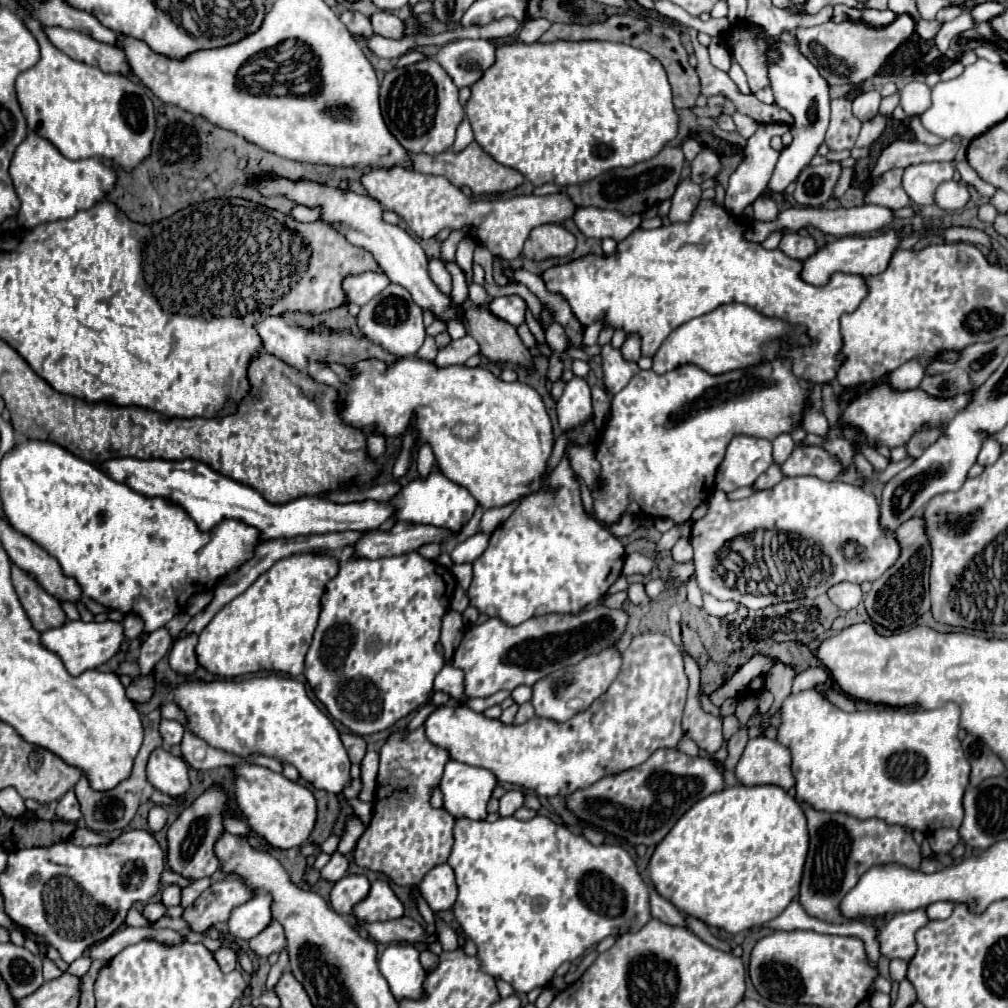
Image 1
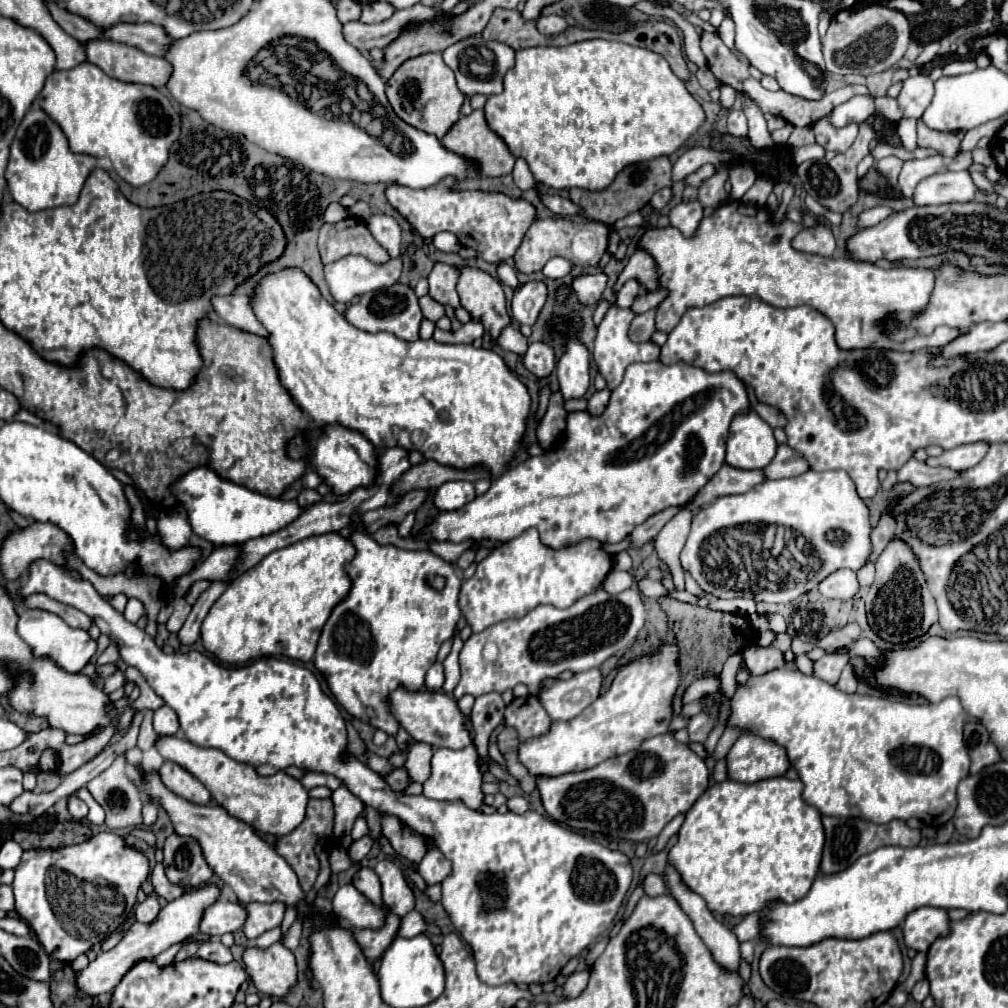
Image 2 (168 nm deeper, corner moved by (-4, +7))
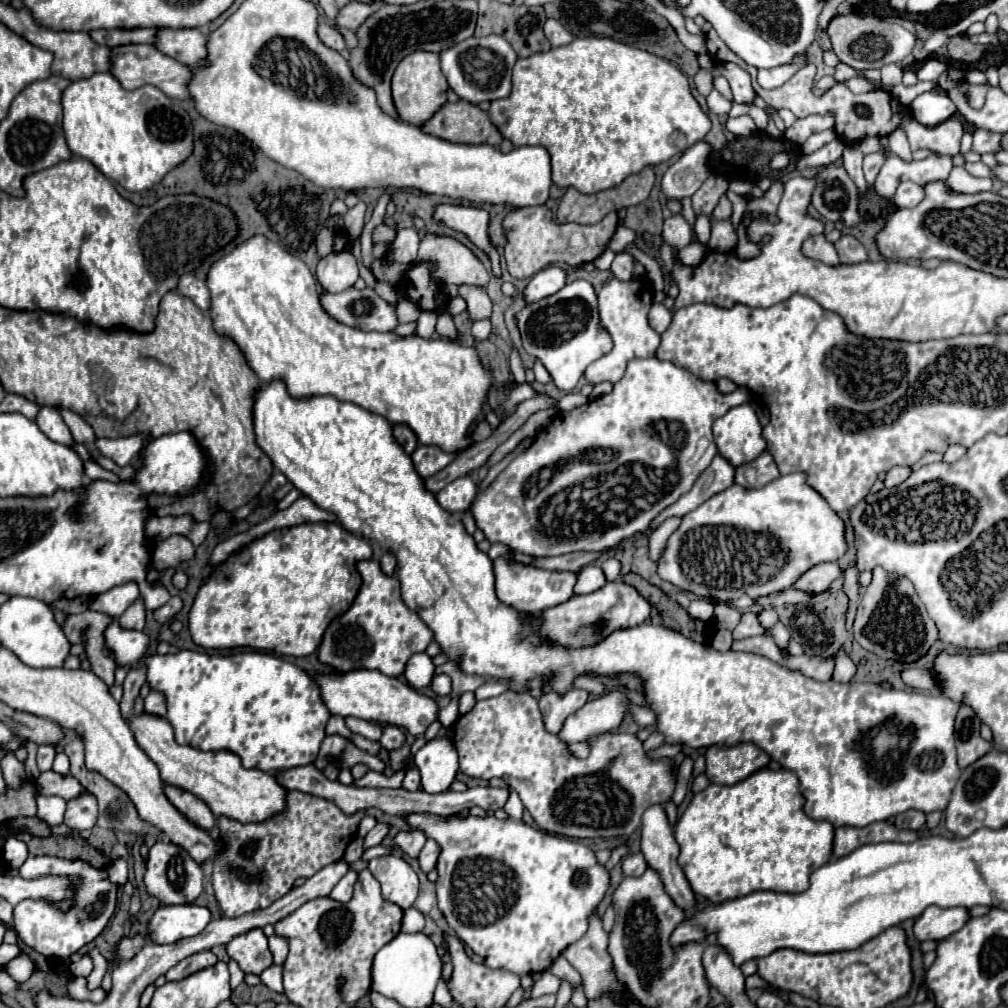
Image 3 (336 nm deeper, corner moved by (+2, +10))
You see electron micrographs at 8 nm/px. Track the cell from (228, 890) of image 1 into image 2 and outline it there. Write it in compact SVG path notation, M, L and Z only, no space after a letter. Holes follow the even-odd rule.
M206 884L202 888L194 888L186 894L182 894L180 898L176 898L174 902L168 902L158 918L150 924L140 924L134 922L130 926L130 930L126 932L126 936L118 942L118 946L114 946L108 952L100 952L96 956L96 960L92 960L84 970L76 972L76 986L80 990L80 994L84 996L100 996L106 992L112 992L114 986L122 980L122 976L142 958L156 958L160 952L164 952L168 946L172 946L174 942L180 942L192 934L198 934L198 924L202 922L202 912L214 904L222 894L222 888L218 884Z

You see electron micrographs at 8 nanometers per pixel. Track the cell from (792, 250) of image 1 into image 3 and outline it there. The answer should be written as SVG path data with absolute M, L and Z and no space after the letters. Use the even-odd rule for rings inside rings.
M814 235L810 239L804 241L804 247L802 247L802 253L810 259L816 259L816 261L822 261L826 265L840 265L838 261L838 253L834 249L834 245L830 241L826 241L824 235Z

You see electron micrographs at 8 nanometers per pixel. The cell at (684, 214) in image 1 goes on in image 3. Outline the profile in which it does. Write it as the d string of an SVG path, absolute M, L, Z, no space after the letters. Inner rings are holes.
M672 215L670 219L664 221L664 229L662 229L662 237L664 241L674 249L682 249L690 243L690 225L684 221L682 215Z

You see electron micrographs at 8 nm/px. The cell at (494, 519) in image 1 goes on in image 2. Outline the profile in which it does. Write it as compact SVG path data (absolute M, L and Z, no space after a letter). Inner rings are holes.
M604 388L600 392L594 392L594 396L588 400L588 414L590 416L600 416L604 412L604 408L608 406L610 400L610 390Z

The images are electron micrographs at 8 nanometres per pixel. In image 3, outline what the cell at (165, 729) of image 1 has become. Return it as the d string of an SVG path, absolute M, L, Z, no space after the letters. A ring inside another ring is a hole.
M150 691L148 697L144 699L144 711L150 713L150 715L158 715L158 717L164 717L166 715L166 699L160 691Z

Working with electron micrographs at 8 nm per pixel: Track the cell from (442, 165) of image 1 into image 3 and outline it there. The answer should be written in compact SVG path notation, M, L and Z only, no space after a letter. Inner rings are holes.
M466 101L444 103L420 129L446 141L488 143L492 147L498 147L502 141L502 135L492 125L488 113Z

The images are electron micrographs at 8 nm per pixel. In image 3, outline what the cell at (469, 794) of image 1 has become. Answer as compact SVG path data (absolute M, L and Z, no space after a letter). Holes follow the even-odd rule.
M448 739L428 741L414 755L414 763L422 773L422 789L426 793L446 791L458 773L458 753Z

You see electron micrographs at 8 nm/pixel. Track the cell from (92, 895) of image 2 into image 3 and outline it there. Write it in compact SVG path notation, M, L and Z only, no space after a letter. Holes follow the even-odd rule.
M30 855L20 867L20 877L24 879L36 879L42 875L68 875L76 887L76 905L70 907L68 913L62 913L60 909L52 907L46 901L26 899L14 907L14 931L28 947L38 951L40 955L66 959L102 933L102 929L106 927L106 923L110 921L116 909L118 885L112 885L108 881L108 873L104 869L94 869L86 861L66 861L60 857L48 857L48 855L32 857Z

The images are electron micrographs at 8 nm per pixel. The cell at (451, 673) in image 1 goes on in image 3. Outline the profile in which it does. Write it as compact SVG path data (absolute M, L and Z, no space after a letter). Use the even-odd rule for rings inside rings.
M416 653L408 659L408 665L404 669L404 677L406 681L420 689L420 687L428 687L432 677L434 677L434 665L432 665L432 659L426 655L426 653Z

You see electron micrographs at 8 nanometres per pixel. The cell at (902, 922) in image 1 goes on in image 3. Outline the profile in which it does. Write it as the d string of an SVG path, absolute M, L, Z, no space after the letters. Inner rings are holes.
M928 907L914 925L914 935L920 941L926 939L946 939L948 935L956 933L964 927L964 923L970 919L970 911L966 907Z

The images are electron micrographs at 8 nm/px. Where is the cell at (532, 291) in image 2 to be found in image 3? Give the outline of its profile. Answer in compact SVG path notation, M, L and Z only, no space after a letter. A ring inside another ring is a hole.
M556 265L546 267L530 279L530 283L524 291L524 299L526 299L526 303L536 303L548 295L554 295L564 285L566 285L566 269L556 267Z

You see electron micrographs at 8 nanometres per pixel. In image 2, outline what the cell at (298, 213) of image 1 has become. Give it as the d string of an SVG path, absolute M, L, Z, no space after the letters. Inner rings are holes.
M332 202L332 204L328 204L328 208L324 210L324 214L322 214L322 220L324 222L330 222L330 224L334 224L334 222L340 222L340 220L344 220L348 216L348 210L346 208L342 208L338 202Z

